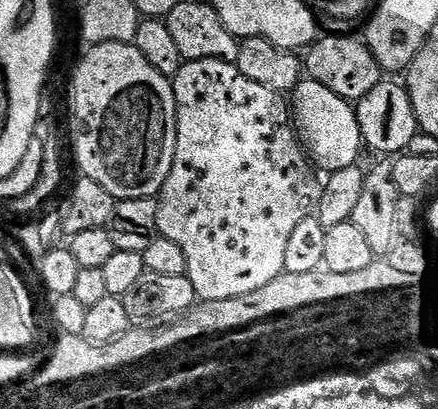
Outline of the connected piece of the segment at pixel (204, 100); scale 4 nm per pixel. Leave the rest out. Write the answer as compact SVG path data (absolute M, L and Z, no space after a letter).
M194 59L185 62L172 79L172 88L176 98L176 148L174 165L158 196L158 232L163 238L174 241L174 245L181 247L182 253L186 253L187 277L194 285L197 300L226 301L226 297L254 293L254 289L262 289L262 285L270 285L270 281L284 274L286 245L290 242L293 229L306 221L320 206L321 176L314 170L296 137L285 96L281 92L266 89L266 85L258 85L258 81L250 81L250 77L241 73L235 63L228 63L224 59Z

